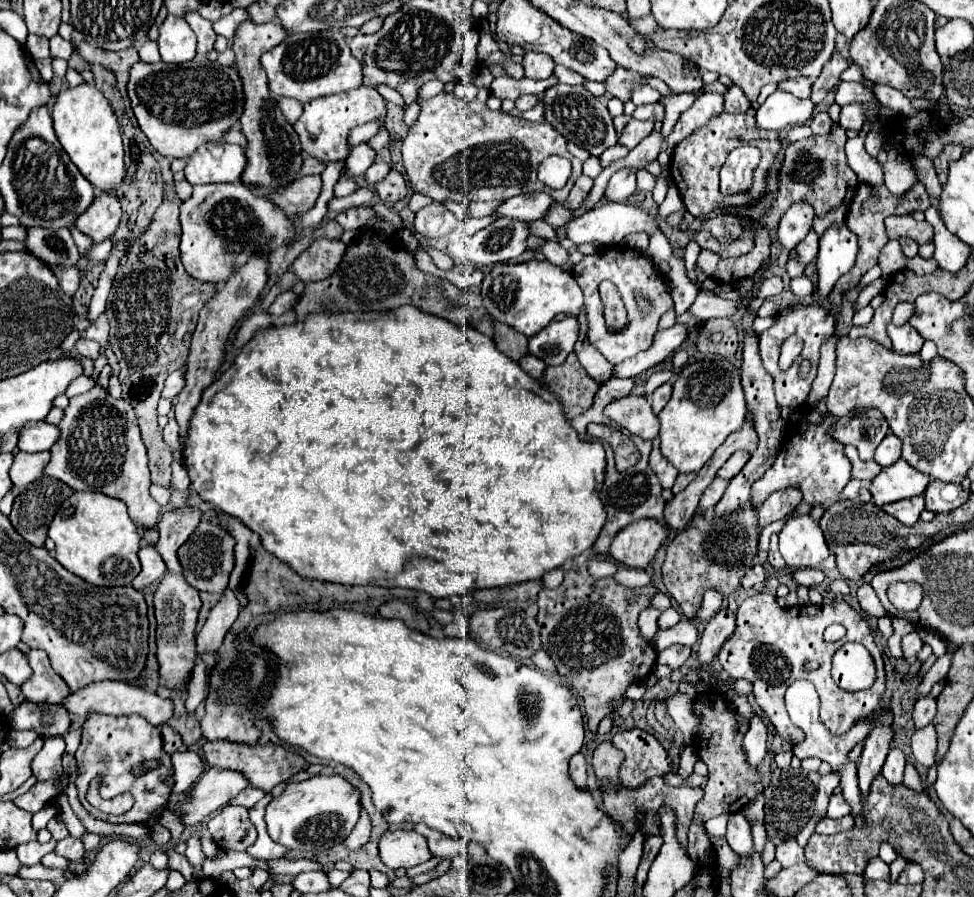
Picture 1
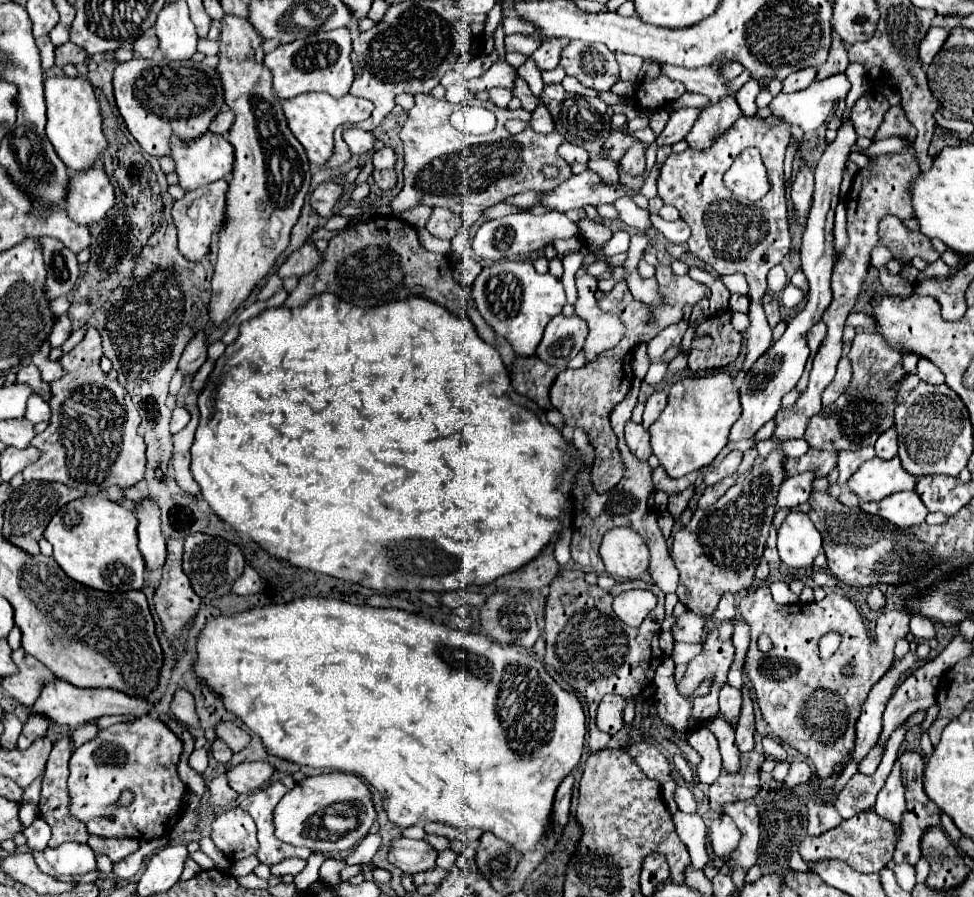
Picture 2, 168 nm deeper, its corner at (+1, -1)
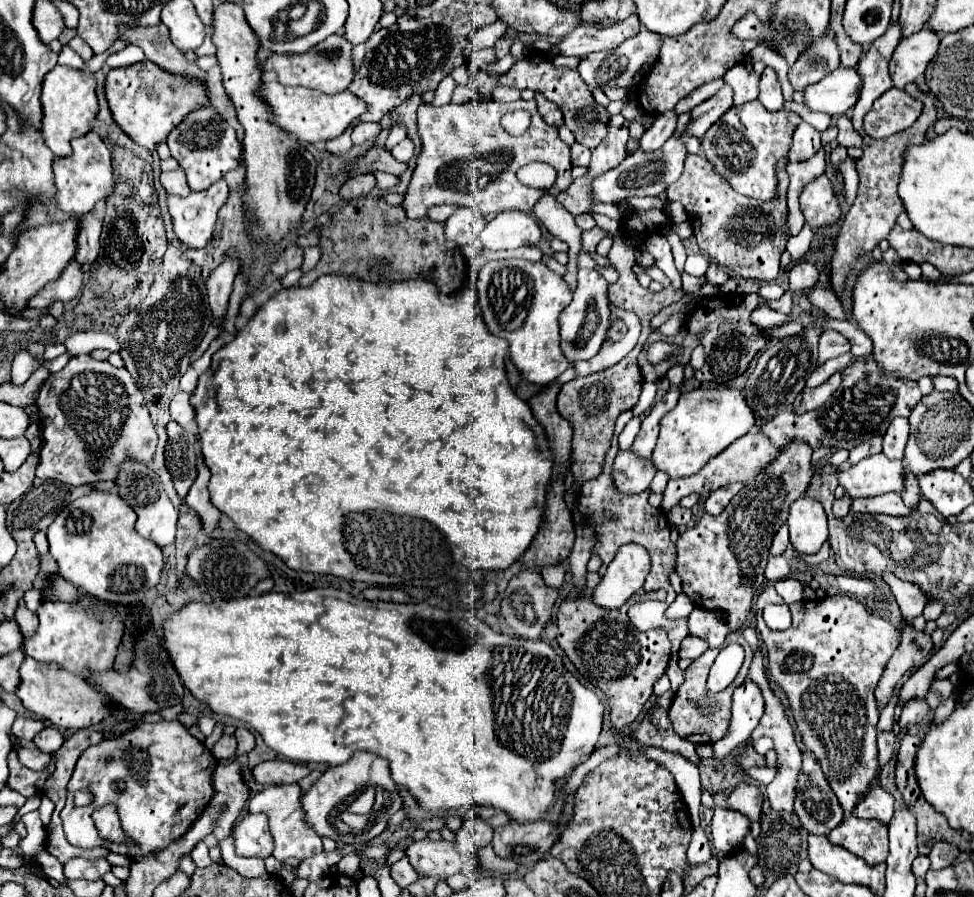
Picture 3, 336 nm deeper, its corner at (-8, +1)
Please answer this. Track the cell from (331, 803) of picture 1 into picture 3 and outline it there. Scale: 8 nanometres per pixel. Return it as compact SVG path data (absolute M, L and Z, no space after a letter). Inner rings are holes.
M359 751L357 755L353 755L351 761L343 763L343 765L337 765L337 767L331 767L327 769L319 781L315 781L315 785L299 799L301 801L301 809L305 813L305 823L319 835L319 837L329 837L333 841L343 841L347 843L347 835L339 833L335 825L329 823L329 813L331 809L335 809L335 805L339 805L345 797L351 797L355 795L357 791L363 791L367 789L371 783L371 787L397 787L391 777L389 777L389 767L387 767L387 761L373 755L373 753L365 753L365 751Z

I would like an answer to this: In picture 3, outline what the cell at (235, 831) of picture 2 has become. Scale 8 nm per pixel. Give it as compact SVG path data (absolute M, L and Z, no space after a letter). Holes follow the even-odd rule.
M247 813L233 825L235 849L241 857L269 857L273 851L273 839L263 813Z

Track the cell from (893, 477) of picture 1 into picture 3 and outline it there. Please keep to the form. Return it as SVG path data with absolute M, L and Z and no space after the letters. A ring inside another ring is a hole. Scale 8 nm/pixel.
M883 453L871 455L847 471L837 471L839 483L853 499L877 497L883 493L901 493L905 489L903 461L891 461Z

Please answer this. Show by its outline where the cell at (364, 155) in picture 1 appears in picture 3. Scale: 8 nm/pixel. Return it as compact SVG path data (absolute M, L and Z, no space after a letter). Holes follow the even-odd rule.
M357 123L353 133L351 133L351 139L353 139L353 145L363 145L363 143L373 143L379 133L381 133L381 125L379 123Z

